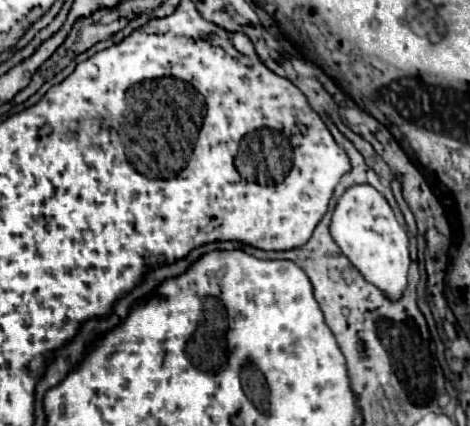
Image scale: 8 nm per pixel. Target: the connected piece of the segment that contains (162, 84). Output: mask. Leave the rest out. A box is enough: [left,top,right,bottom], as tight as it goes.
[121,76,205,180]

